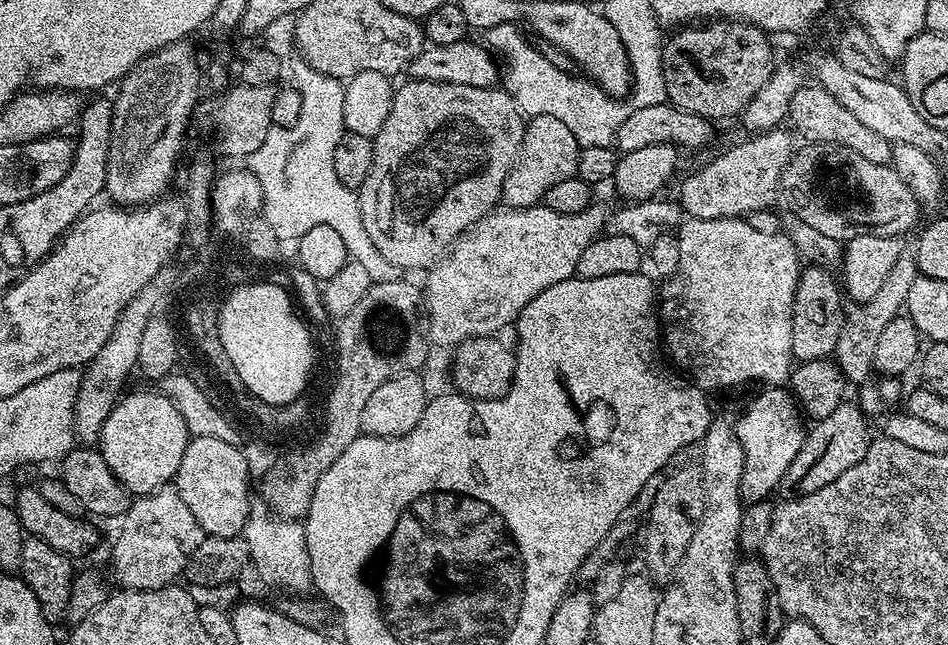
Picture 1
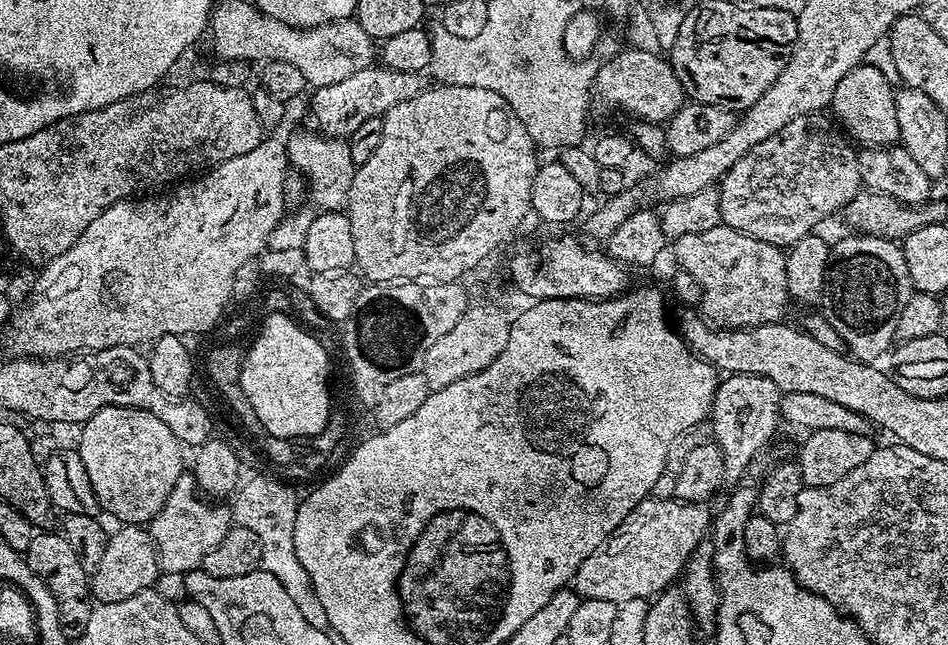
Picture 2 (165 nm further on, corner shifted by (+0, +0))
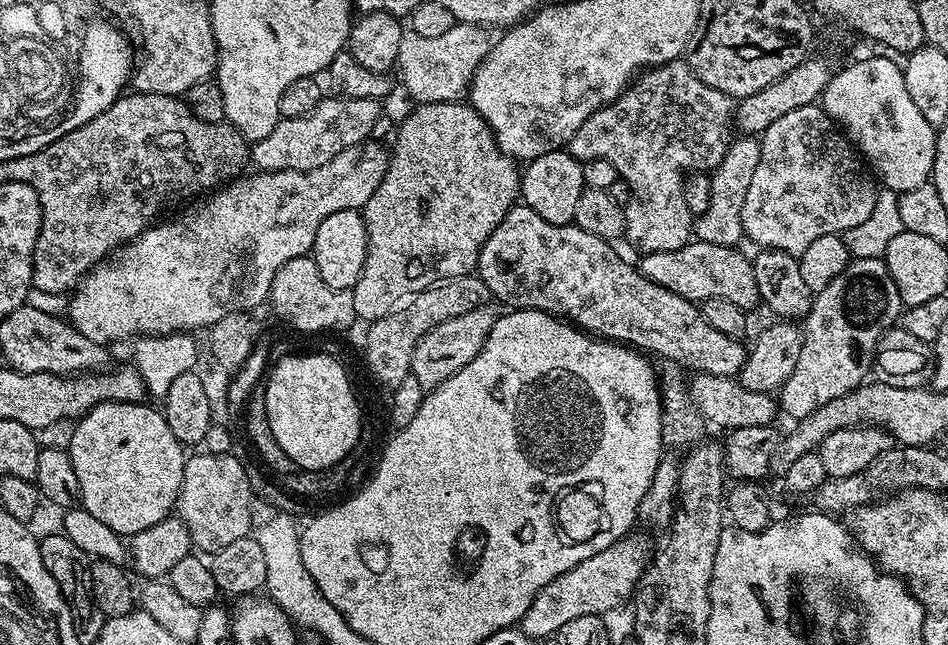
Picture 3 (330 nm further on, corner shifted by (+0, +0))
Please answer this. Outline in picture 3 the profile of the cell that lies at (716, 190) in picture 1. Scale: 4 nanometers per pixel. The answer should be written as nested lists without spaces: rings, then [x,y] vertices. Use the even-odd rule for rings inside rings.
[[[819,103],[798,106],[798,110],[782,114],[759,141],[758,166],[754,166],[754,178],[750,178],[750,187],[742,201],[744,236],[752,239],[757,249],[776,249],[798,258],[814,238],[843,234],[852,226],[861,225],[874,210],[877,181]]]

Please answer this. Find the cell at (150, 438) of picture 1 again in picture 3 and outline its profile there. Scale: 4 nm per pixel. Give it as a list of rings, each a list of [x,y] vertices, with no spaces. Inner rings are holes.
[[[111,400],[108,404],[99,404],[98,406],[94,406],[85,416],[81,416],[76,420],[74,438],[70,438],[70,446],[66,451],[70,458],[70,462],[74,462],[74,474],[78,474],[80,504],[90,514],[94,514],[94,518],[98,518],[103,525],[114,530],[117,535],[123,538],[131,538],[138,535],[138,533],[142,530],[146,530],[150,526],[154,526],[158,522],[162,522],[167,518],[167,516],[173,515],[174,509],[177,507],[180,499],[180,487],[182,486],[182,478],[184,477],[186,448],[185,445],[180,443],[178,438],[174,438],[174,434],[166,422],[163,411],[156,409],[155,412],[155,410],[148,405],[148,402],[127,404],[126,402],[114,402]]]

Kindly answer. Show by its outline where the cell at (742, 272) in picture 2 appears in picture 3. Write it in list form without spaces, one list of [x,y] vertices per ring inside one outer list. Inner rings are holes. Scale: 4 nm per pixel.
[[[701,240],[689,242],[678,250],[662,250],[646,252],[639,257],[640,272],[650,278],[650,282],[658,282],[658,286],[666,286],[666,290],[674,290],[682,298],[699,302],[710,298],[730,298],[734,306],[745,310],[761,303],[758,286],[754,280],[752,261],[740,253],[739,247],[714,246]]]

